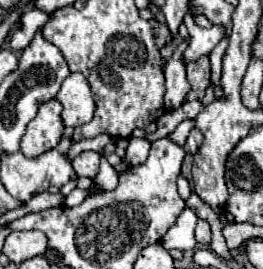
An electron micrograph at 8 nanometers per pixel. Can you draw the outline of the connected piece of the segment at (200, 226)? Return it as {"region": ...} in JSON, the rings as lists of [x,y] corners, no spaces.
{"region":[[[199,221],[197,223],[197,227],[195,227],[195,239],[201,245],[209,245],[209,241],[211,241],[211,229],[209,229],[207,221]]]}

